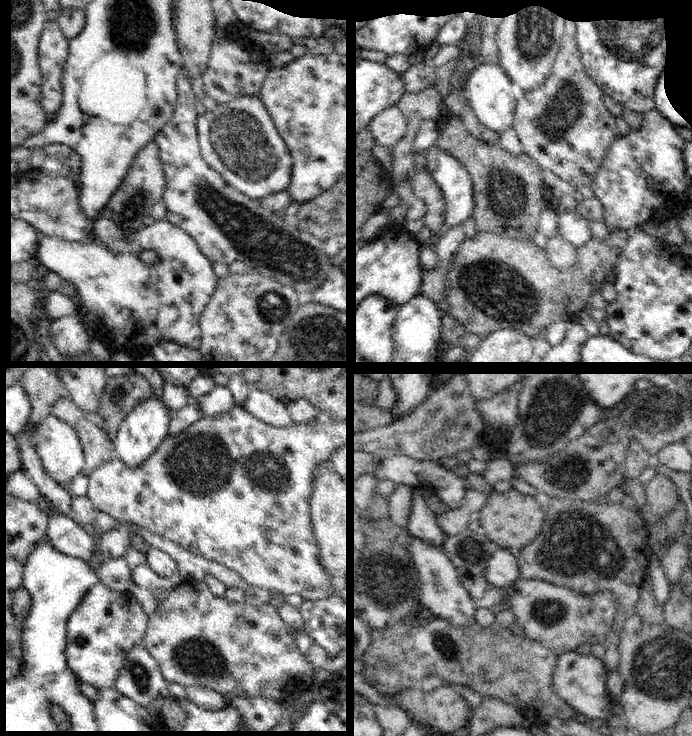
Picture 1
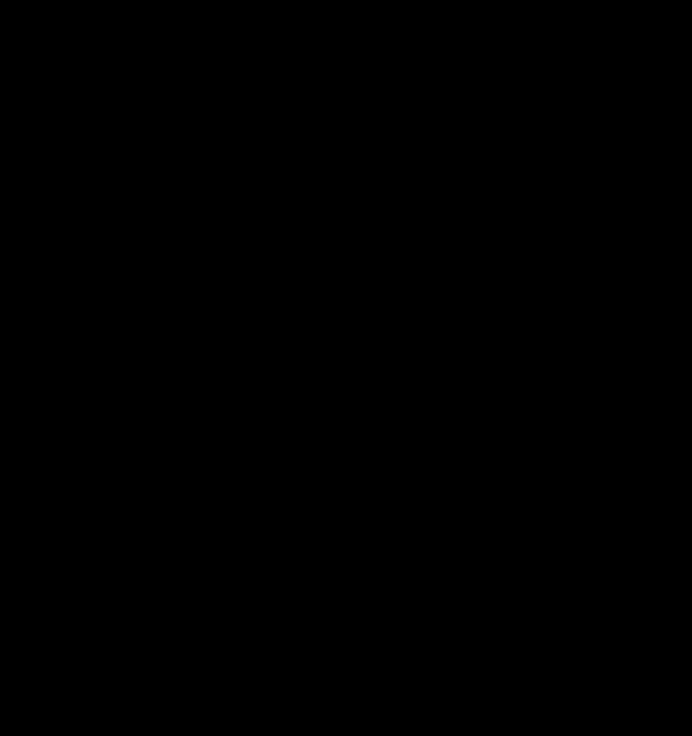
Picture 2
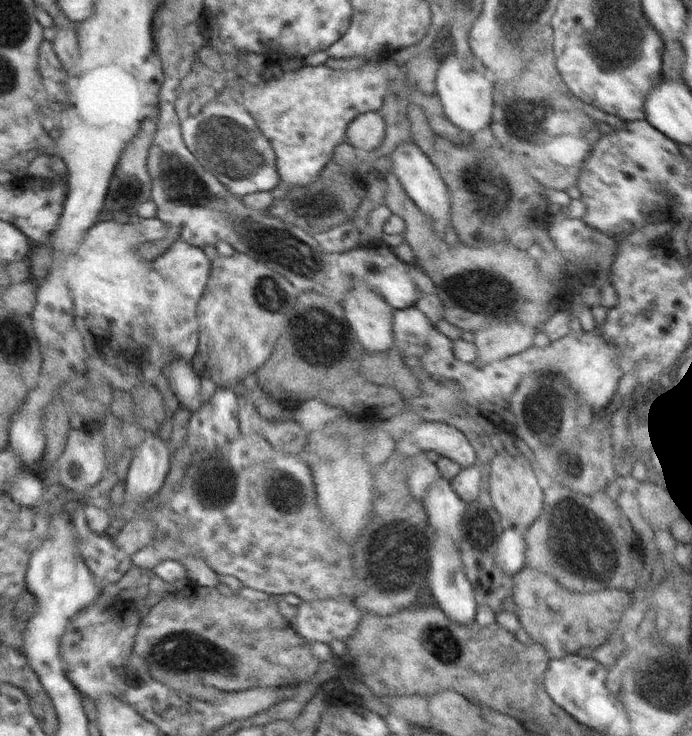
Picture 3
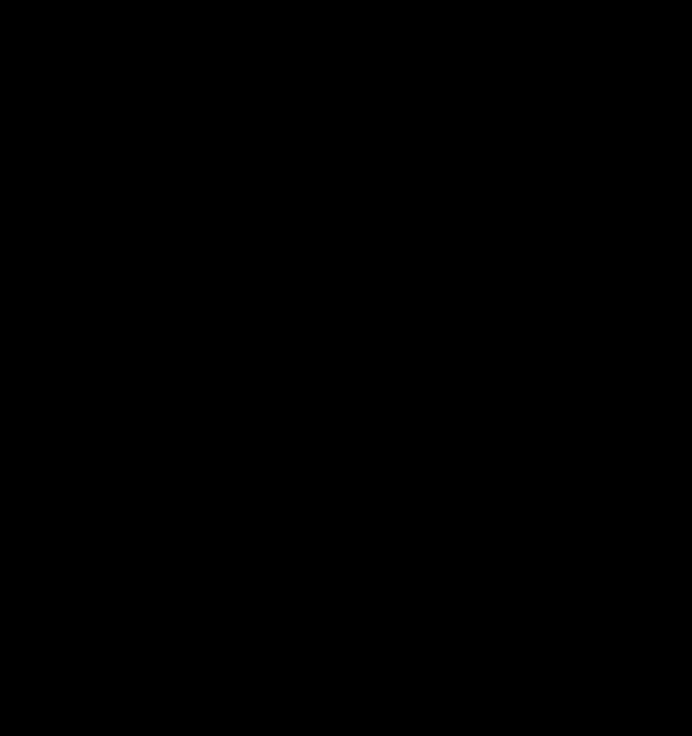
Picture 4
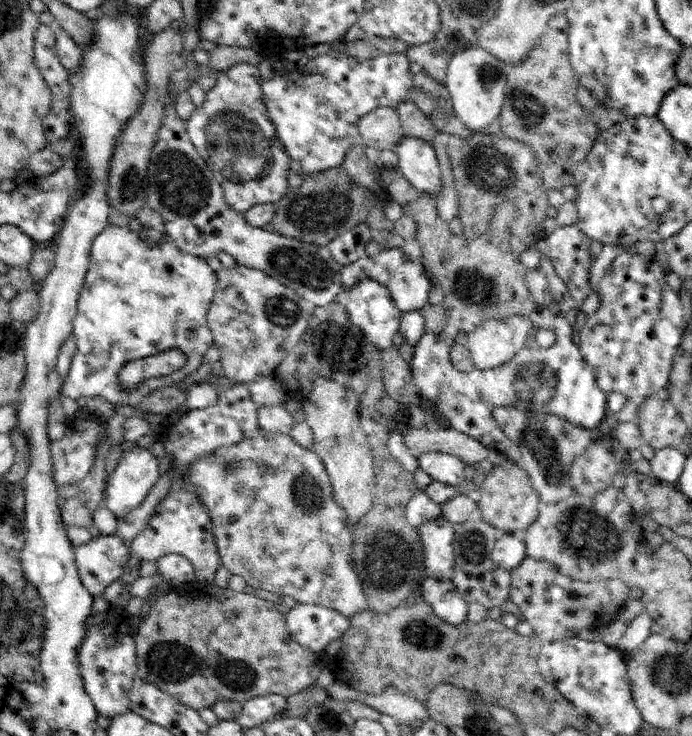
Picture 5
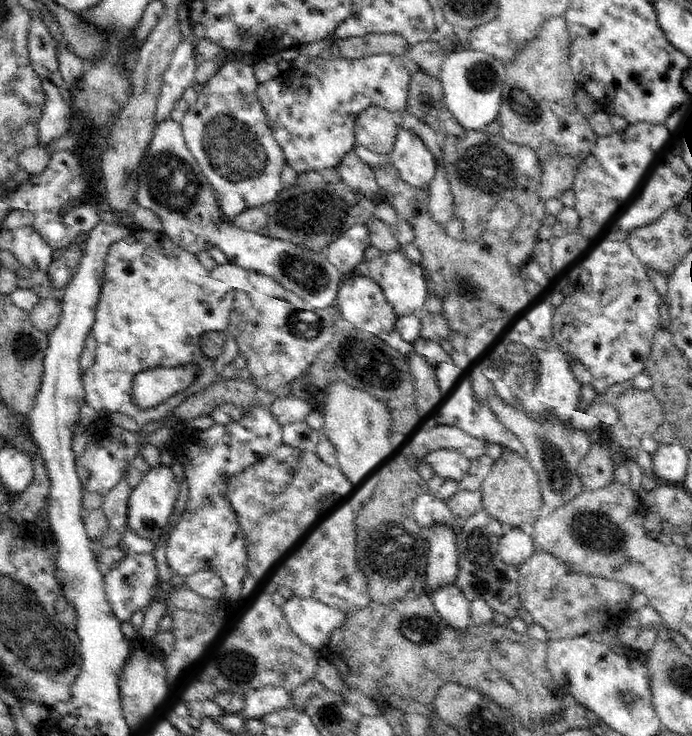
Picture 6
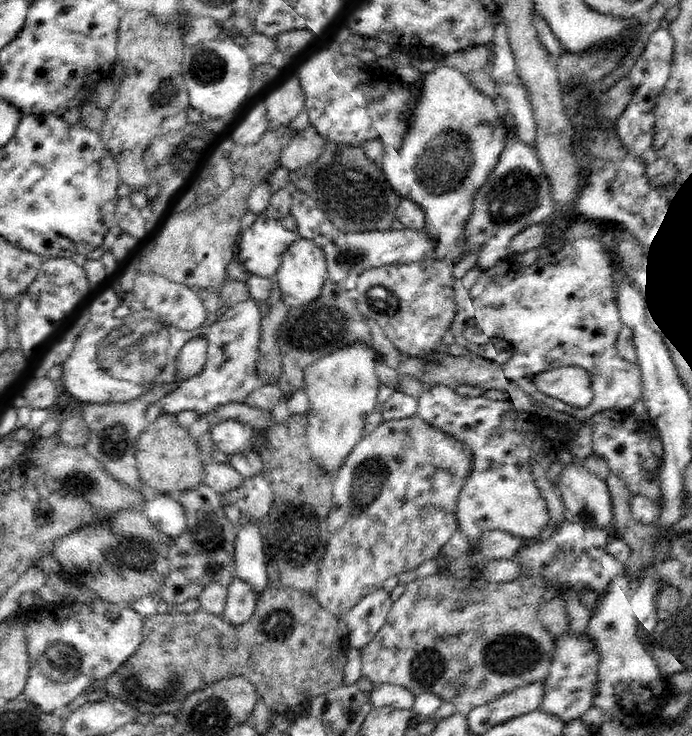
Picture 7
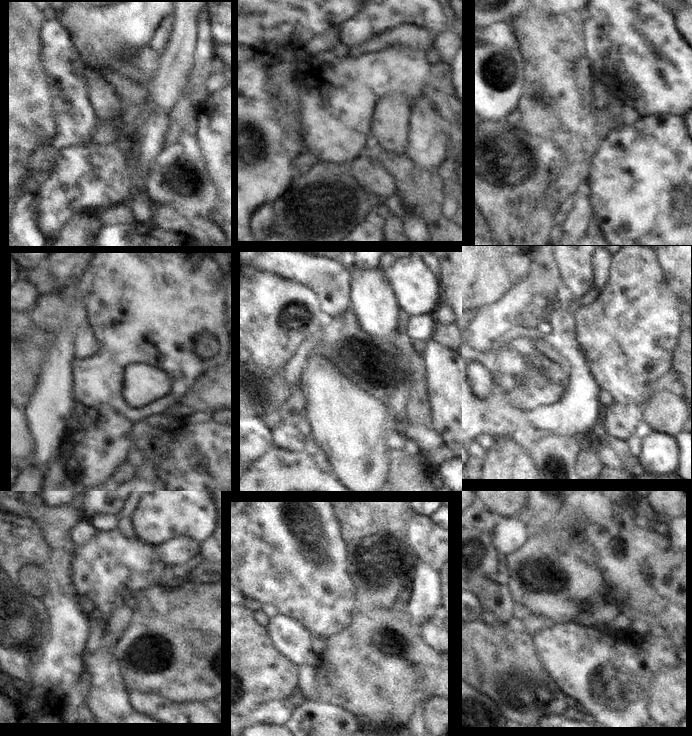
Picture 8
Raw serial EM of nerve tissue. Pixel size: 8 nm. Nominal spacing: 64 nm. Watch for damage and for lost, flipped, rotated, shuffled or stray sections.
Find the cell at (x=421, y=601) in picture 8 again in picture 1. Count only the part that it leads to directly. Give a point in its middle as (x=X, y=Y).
(x=423, y=525)

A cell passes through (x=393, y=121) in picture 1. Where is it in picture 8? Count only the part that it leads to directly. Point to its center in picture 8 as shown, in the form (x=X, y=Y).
(x=391, y=125)

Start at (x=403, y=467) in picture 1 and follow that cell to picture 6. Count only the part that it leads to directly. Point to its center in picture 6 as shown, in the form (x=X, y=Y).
(x=451, y=465)

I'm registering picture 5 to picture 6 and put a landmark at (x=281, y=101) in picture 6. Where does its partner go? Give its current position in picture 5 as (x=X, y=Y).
(x=289, y=101)

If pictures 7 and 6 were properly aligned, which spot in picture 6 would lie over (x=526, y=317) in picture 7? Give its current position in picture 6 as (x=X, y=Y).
(x=181, y=310)

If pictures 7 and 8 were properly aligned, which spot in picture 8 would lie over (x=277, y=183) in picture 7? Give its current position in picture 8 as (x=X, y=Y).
(x=397, y=209)

